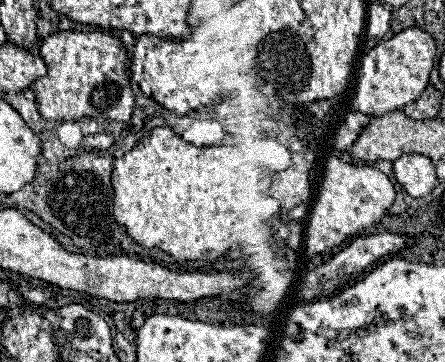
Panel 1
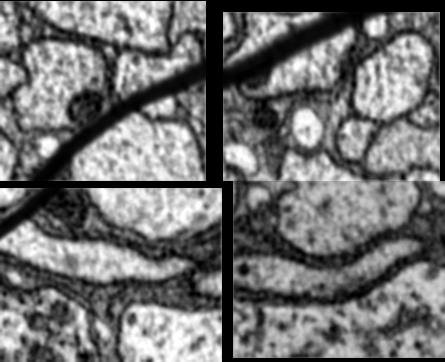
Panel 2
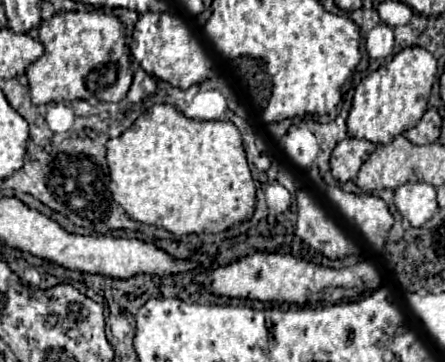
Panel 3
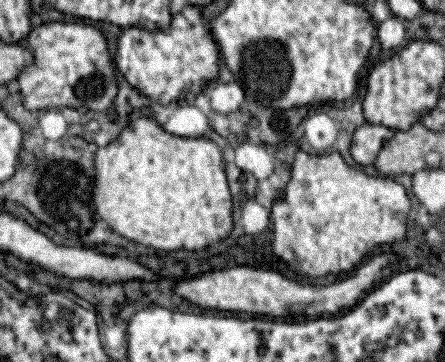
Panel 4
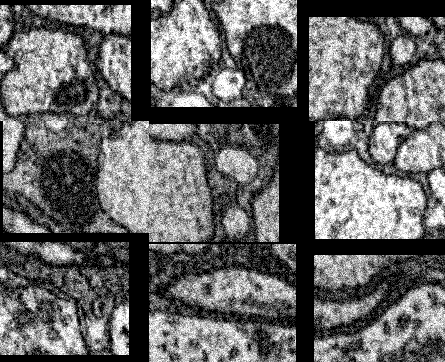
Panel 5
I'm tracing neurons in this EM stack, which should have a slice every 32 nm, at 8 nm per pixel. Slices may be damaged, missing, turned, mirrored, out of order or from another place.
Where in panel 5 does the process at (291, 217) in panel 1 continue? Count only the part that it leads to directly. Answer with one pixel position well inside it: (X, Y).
(345, 216)

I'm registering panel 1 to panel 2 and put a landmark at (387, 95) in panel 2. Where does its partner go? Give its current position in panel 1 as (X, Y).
(383, 90)

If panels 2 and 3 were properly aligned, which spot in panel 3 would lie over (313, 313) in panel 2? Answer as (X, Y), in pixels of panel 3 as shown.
(326, 317)

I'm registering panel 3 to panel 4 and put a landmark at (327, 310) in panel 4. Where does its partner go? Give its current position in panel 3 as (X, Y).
(346, 295)

